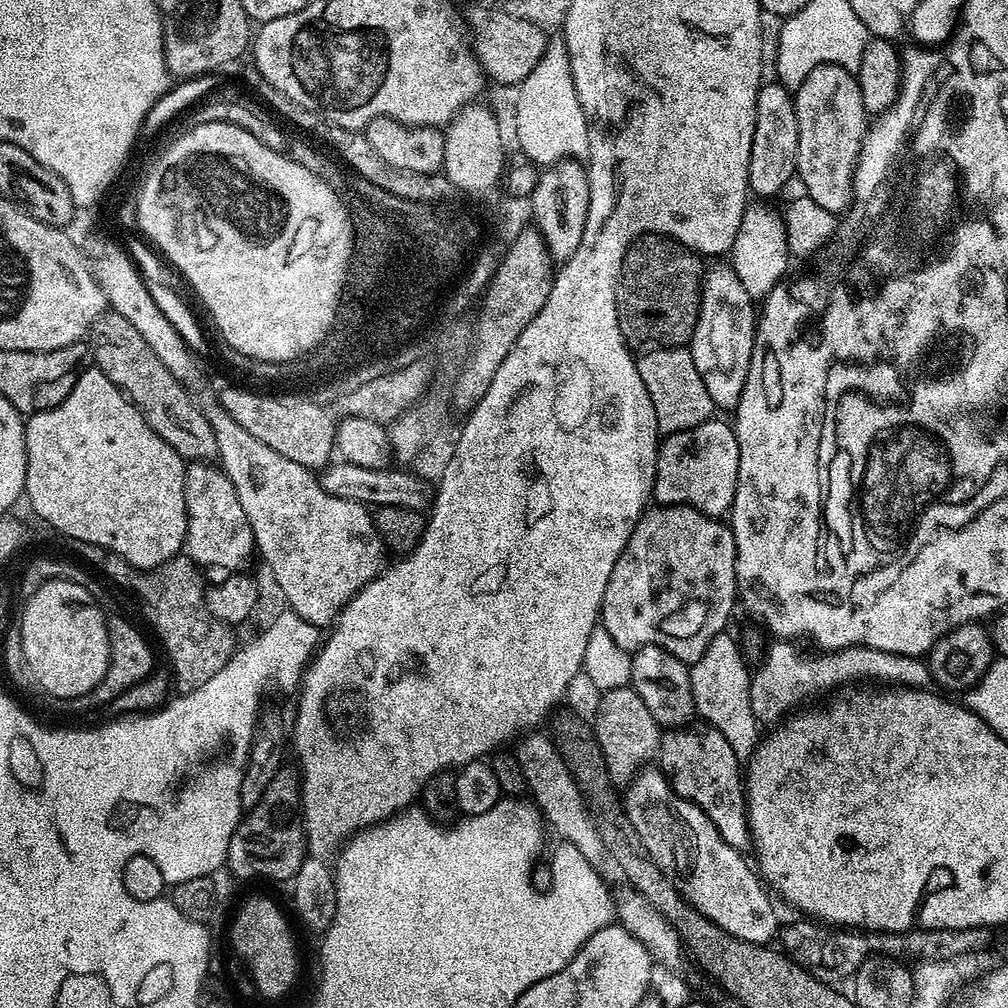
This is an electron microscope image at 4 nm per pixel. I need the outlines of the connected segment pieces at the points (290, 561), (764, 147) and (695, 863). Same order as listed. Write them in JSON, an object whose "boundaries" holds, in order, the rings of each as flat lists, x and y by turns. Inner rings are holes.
{"boundaries":[[[219,402,205,403,203,409,206,422,210,422,210,430,214,430,214,440,218,442,216,453,219,467,237,490,243,513,253,531,255,551,268,563,281,594,288,599,287,607,311,624,331,625,348,599,359,588,365,588,386,567,386,547,380,540,373,513,358,502,326,494,313,469,298,462,290,462,290,458,282,458,278,450,270,450,266,442,258,442,254,434,242,430,242,426,238,426,238,422,226,414]],[[779,82,761,83,756,99,754,138,750,146,748,186,756,198,776,196,796,176,798,158,798,114,793,93]],[[645,766,636,773,631,784,623,789,622,809,638,830,646,855,690,906,734,938,748,943,767,945,775,934,777,937,778,916,753,865,740,857,741,849,730,846,718,834,714,822,706,818,701,808,672,789,659,767]]]}

